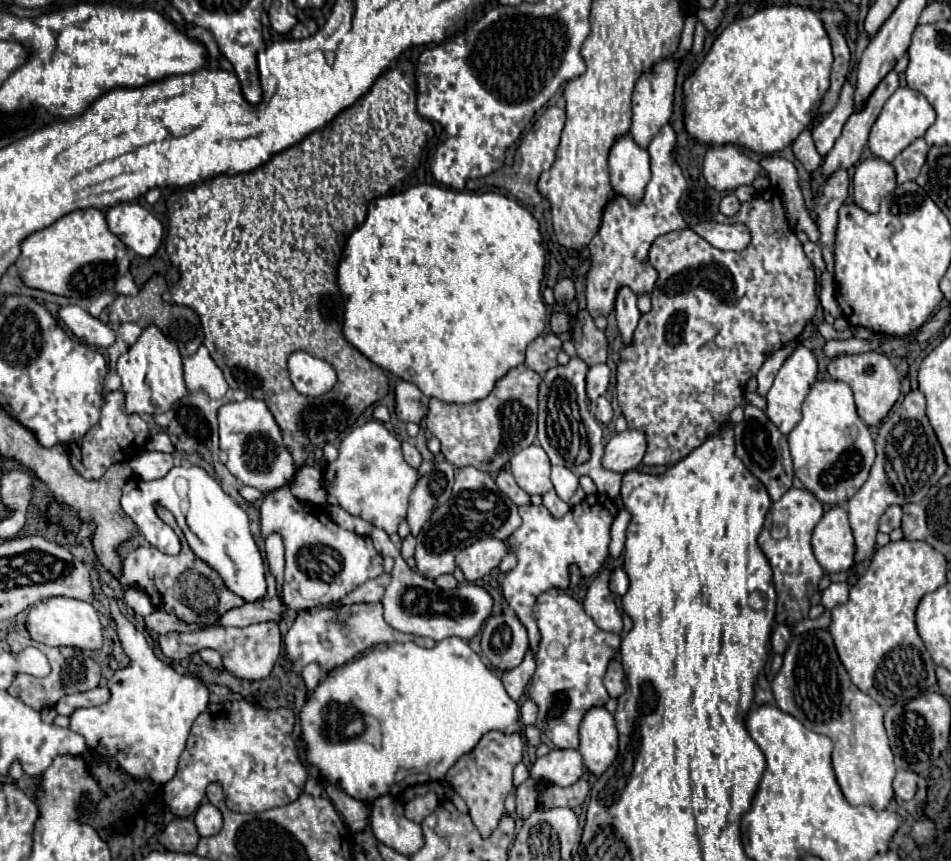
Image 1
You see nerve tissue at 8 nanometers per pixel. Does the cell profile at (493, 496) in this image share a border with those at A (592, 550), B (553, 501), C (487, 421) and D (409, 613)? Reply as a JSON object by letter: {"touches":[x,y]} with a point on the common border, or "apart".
{"A":{"touches":[520,523]},"B":"apart","C":{"touches":[476,468]},"D":{"touches":[421,575]}}

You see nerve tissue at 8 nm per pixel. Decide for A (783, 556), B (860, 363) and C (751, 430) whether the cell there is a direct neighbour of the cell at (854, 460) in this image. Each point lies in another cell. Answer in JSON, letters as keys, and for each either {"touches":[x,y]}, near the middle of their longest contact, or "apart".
{"A":{"touches":[815,496]},"B":{"touches":[853,399]},"C":{"touches":[790,455]}}

